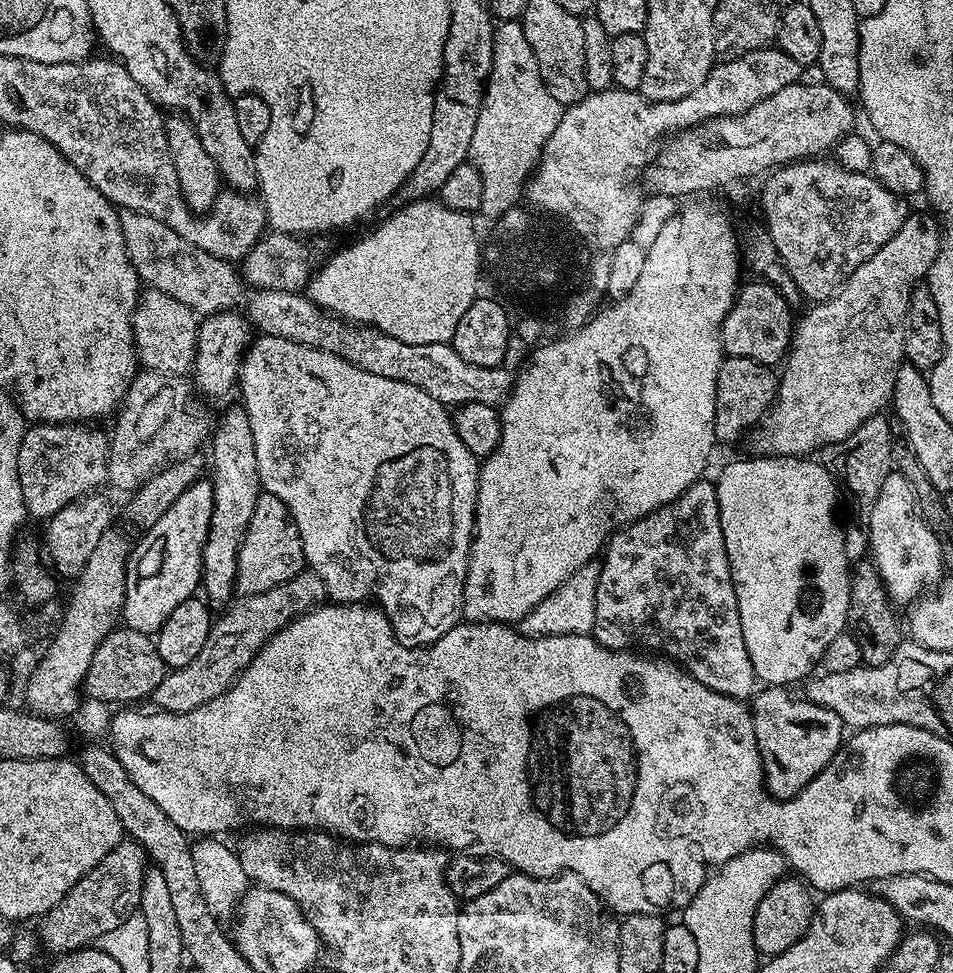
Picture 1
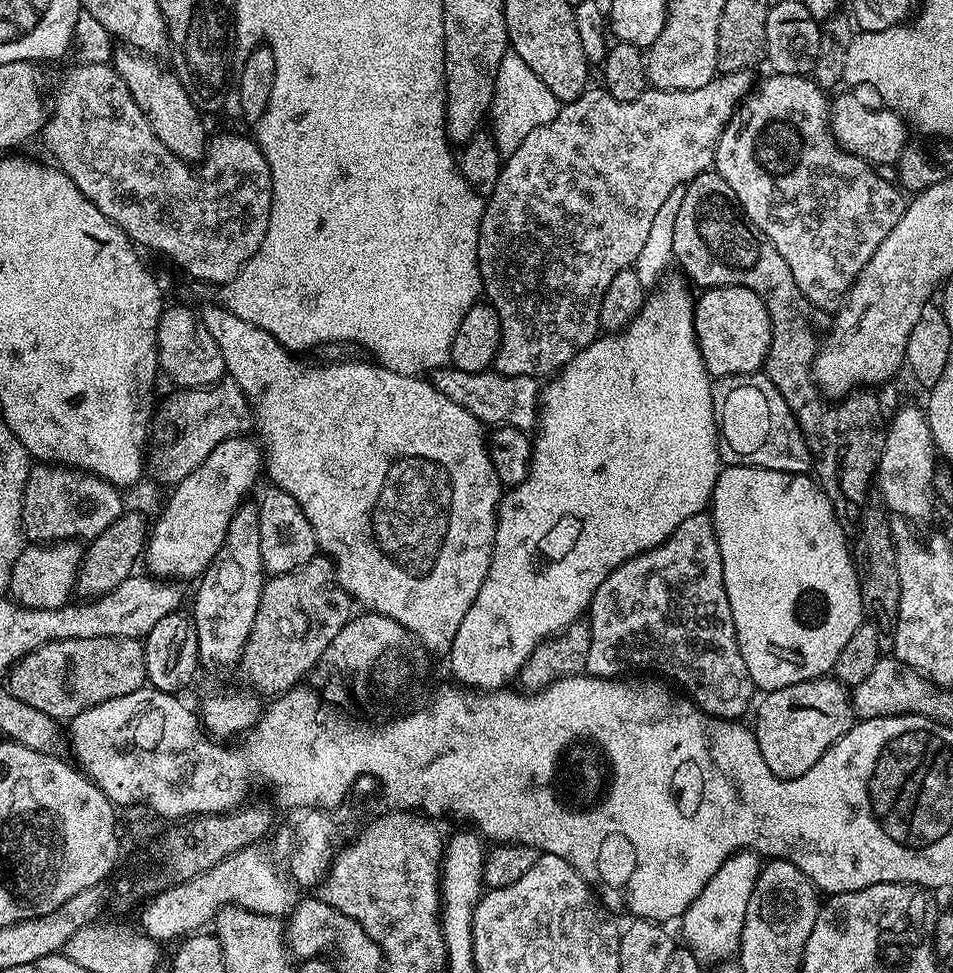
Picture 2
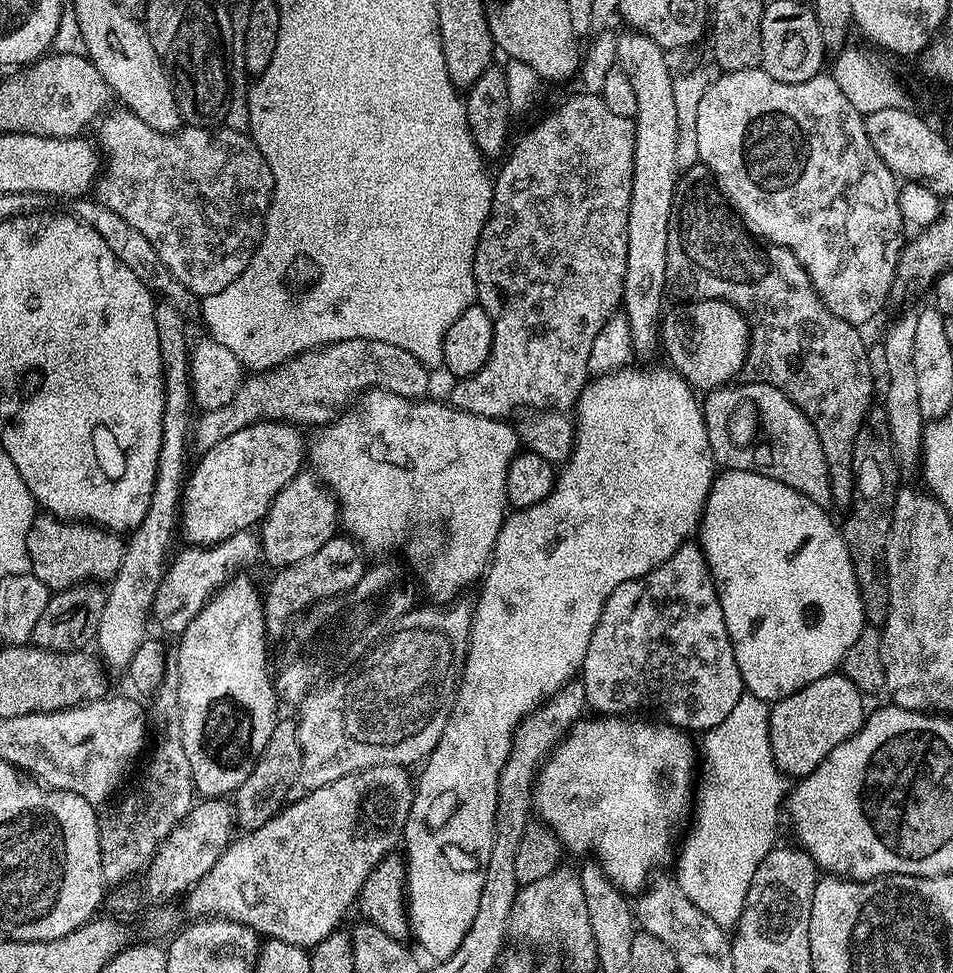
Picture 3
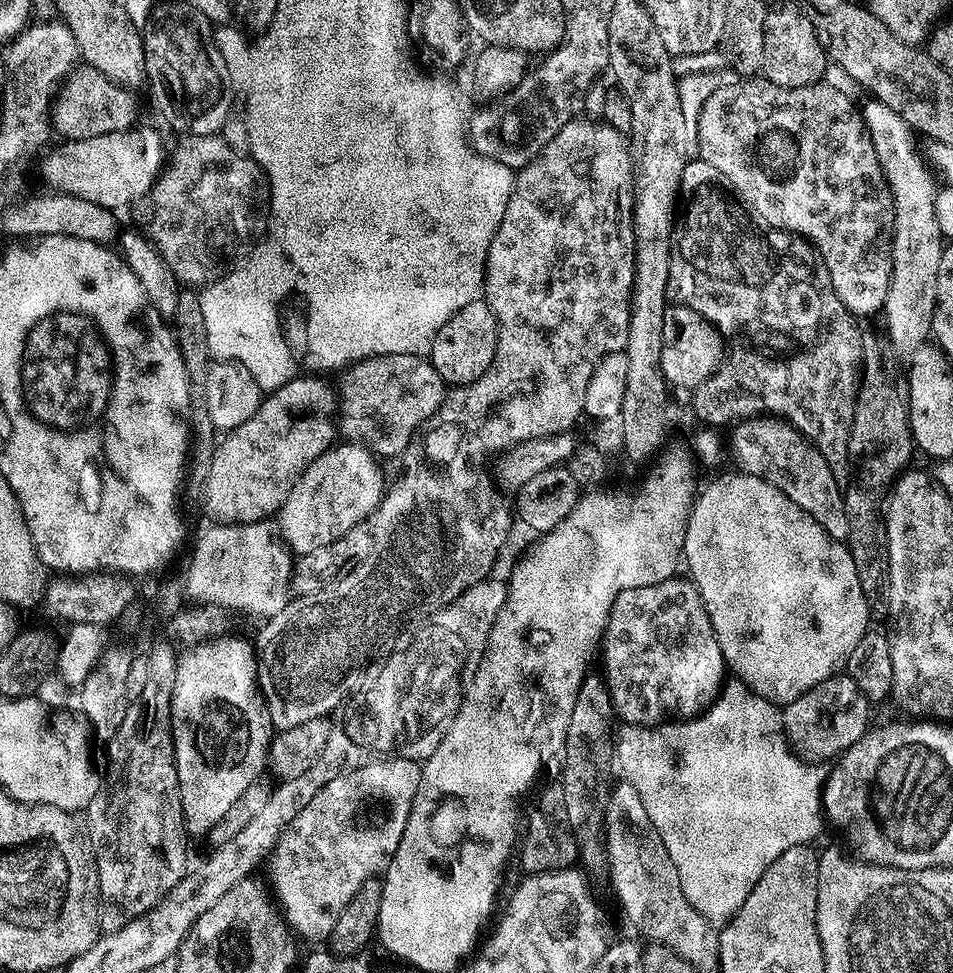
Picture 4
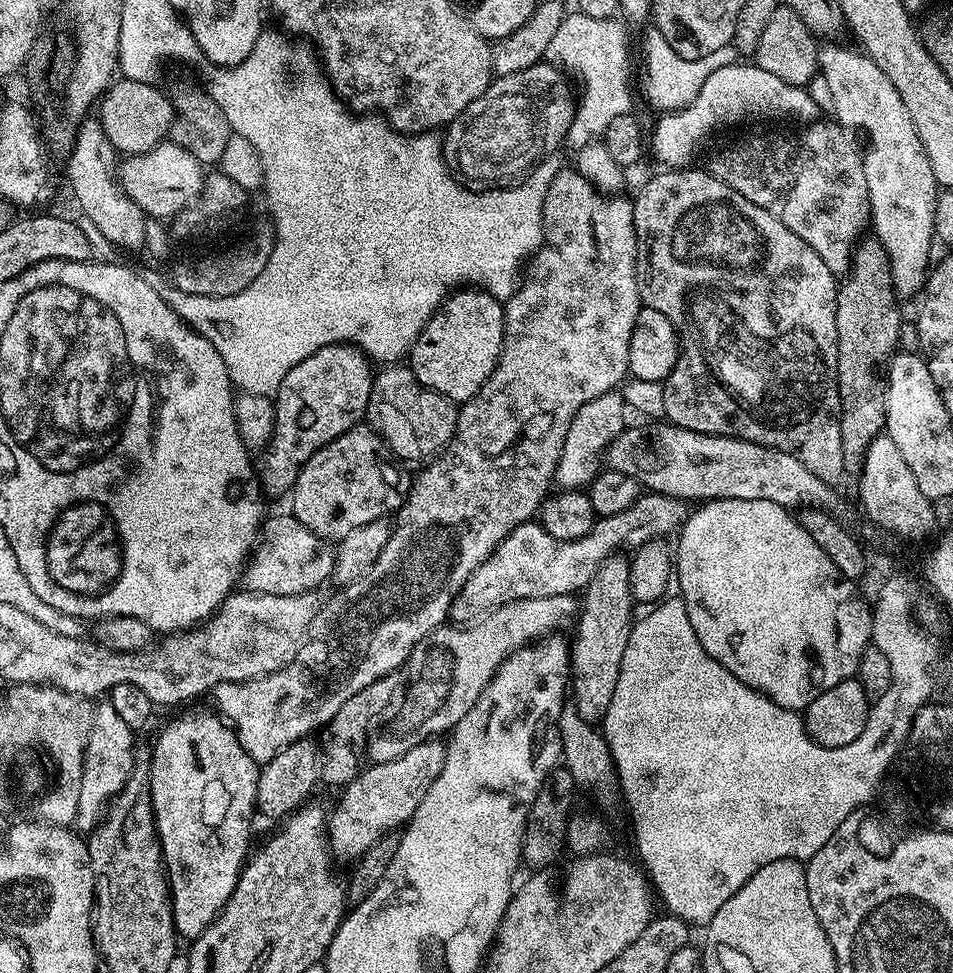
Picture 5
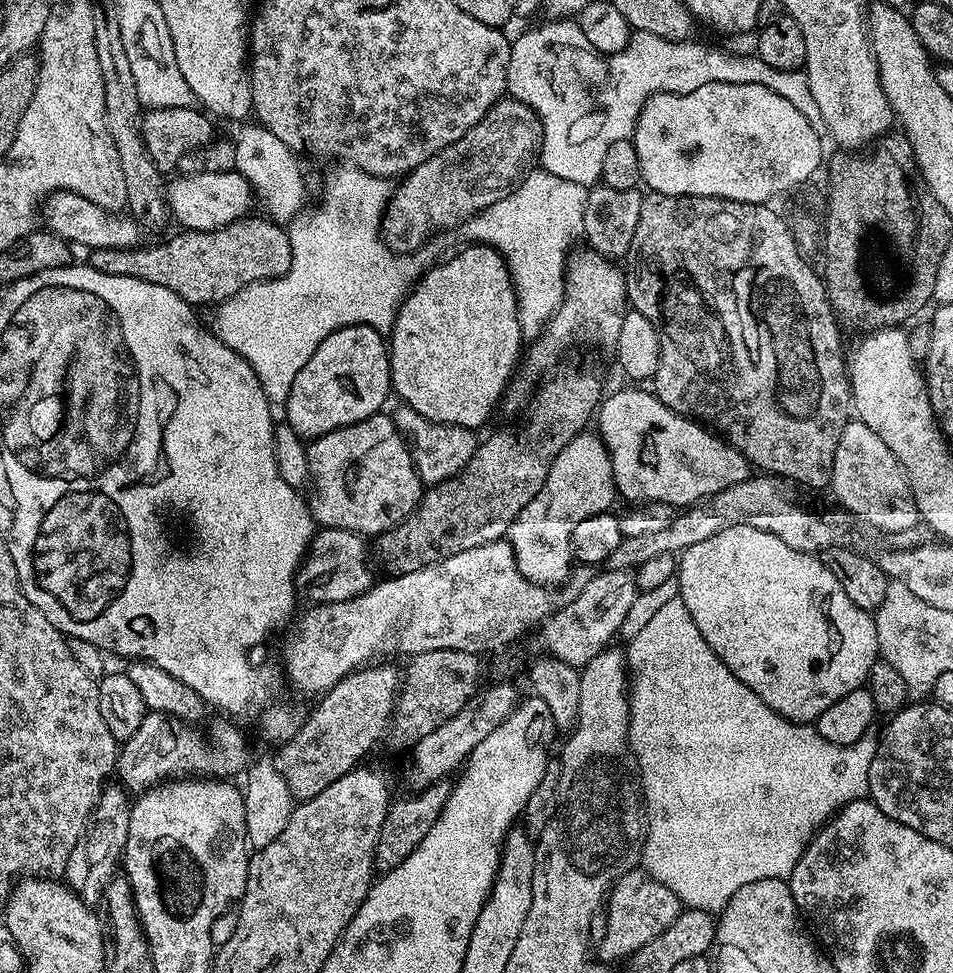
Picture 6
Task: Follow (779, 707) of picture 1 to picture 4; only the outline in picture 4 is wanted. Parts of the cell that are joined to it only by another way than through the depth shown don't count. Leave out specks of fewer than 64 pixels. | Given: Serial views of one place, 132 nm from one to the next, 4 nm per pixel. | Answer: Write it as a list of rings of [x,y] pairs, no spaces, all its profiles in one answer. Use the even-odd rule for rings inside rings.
[[[847,674],[831,676],[826,682],[814,686],[810,690],[806,690],[806,694],[802,694],[802,698],[790,702],[783,709],[784,737],[788,740],[788,747],[801,760],[809,762],[835,761],[837,758],[843,756],[849,748],[854,747],[864,737],[865,732],[869,731],[868,708],[870,708],[869,700],[860,693],[858,686],[854,686],[854,682]]]

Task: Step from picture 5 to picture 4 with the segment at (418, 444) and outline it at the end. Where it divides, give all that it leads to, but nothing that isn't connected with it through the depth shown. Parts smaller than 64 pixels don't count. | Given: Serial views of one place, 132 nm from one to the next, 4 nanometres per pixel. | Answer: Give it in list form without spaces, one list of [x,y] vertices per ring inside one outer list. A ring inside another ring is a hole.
[[[382,354],[381,356],[371,356],[365,360],[358,360],[354,364],[349,364],[339,373],[339,376],[339,435],[345,441],[359,442],[371,448],[373,453],[379,454],[381,457],[398,455],[411,442],[412,435],[420,427],[423,429],[435,417],[446,395],[444,379],[440,377],[438,370],[434,370],[434,366],[423,355]]]

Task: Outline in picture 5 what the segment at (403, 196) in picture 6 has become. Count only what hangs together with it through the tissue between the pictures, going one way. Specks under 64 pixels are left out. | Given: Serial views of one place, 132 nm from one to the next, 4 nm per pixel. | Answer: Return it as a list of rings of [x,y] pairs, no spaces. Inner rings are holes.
[[[539,62],[536,65],[530,66],[529,69],[524,69],[518,73],[496,76],[484,93],[478,98],[474,98],[474,102],[470,102],[470,106],[466,106],[466,110],[462,110],[462,114],[458,114],[458,118],[447,125],[446,131],[442,136],[442,143],[444,145],[444,160],[448,163],[449,169],[455,170],[465,181],[484,180],[489,176],[489,178],[492,179],[492,182],[516,182],[529,170],[535,169],[536,165],[539,164],[541,160],[549,159],[549,157],[555,153],[552,151],[560,144],[563,145],[563,142],[567,139],[569,126],[573,122],[573,114],[575,112],[575,97],[573,96],[573,93],[571,96],[568,91],[564,90],[563,78],[565,79],[561,69],[557,68],[555,64],[547,62]]]

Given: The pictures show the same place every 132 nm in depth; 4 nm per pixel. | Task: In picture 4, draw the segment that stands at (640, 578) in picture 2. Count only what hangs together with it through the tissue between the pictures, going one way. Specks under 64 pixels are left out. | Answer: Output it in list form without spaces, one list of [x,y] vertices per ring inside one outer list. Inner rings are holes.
[[[673,578],[666,582],[658,582],[654,586],[622,590],[616,595],[616,601],[612,604],[612,613],[608,617],[606,627],[602,632],[602,648],[604,644],[604,672],[602,671],[602,679],[612,699],[613,713],[627,724],[651,726],[665,723],[666,718],[691,718],[701,715],[704,709],[710,707],[712,701],[719,696],[720,689],[726,683],[726,665],[722,658],[722,646],[718,646],[718,638],[714,634],[712,623],[706,614],[706,606],[702,602],[702,598],[692,580],[688,578],[680,579]]]

